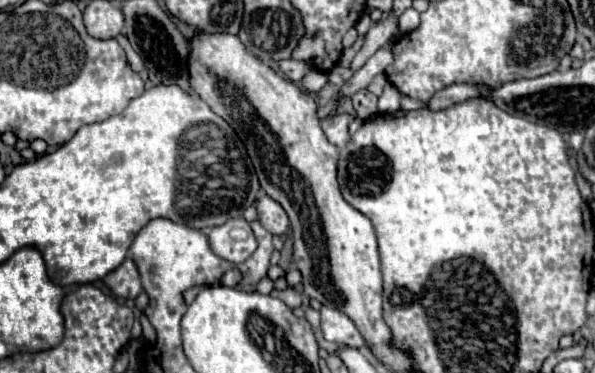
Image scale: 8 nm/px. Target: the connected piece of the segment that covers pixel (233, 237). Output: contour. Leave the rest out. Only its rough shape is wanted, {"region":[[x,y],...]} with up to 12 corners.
{"region":[[244,218],[208,232],[214,254],[234,264],[248,260],[256,238]]}

